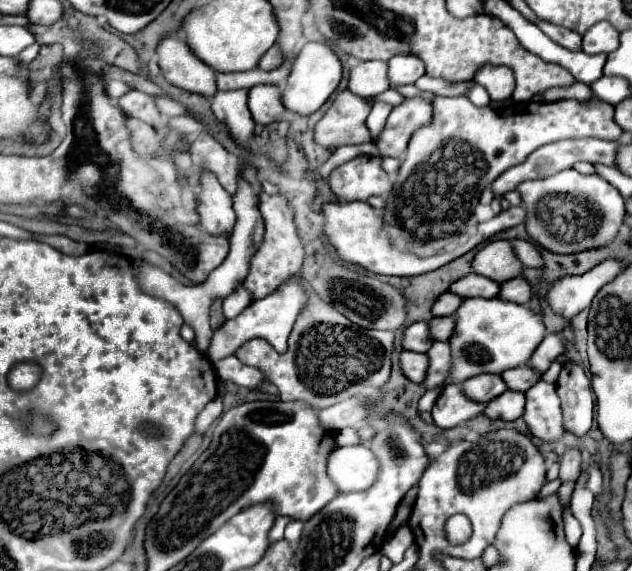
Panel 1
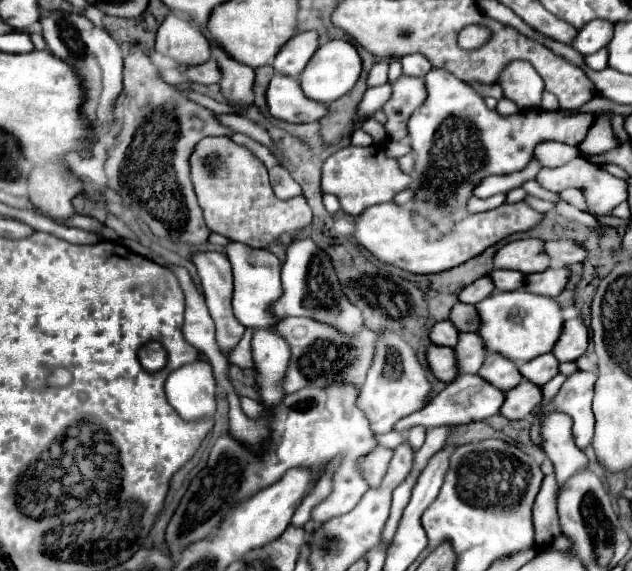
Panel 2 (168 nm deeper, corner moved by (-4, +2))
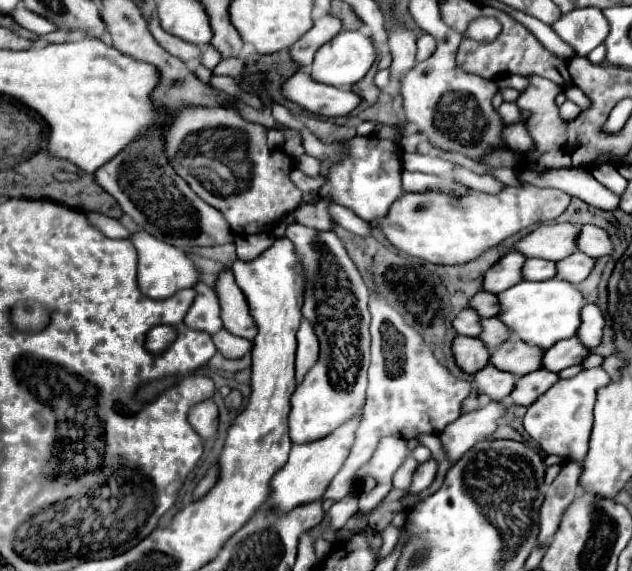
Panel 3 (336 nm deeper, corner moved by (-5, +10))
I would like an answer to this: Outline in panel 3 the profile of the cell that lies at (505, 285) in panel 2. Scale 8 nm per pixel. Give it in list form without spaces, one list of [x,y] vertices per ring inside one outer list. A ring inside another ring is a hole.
[[[529,258],[523,266],[523,278],[525,280],[549,280],[557,276],[557,266],[551,260],[541,258]]]

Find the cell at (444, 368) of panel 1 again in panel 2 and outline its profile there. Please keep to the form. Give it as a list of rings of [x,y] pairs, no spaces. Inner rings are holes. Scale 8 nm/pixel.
[[[460,334],[458,344],[454,346],[454,358],[456,368],[460,374],[476,374],[484,360],[484,348],[482,340],[478,340],[478,334]]]

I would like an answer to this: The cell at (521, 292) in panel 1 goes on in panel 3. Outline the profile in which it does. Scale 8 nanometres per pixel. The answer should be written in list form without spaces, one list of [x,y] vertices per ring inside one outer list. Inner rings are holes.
[[[575,252],[575,254],[567,256],[565,260],[557,262],[557,268],[559,268],[557,278],[567,280],[571,284],[579,284],[591,274],[593,266],[595,266],[595,258],[589,258],[583,252]]]

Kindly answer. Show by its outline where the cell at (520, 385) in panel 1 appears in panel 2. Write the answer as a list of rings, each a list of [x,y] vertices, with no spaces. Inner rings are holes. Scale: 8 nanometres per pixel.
[[[542,354],[536,360],[518,366],[520,374],[536,386],[546,384],[554,374],[558,374],[558,360],[552,354]]]

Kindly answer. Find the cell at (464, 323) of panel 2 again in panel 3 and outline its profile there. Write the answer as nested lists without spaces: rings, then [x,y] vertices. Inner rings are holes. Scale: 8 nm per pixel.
[[[479,292],[475,294],[475,300],[471,300],[469,304],[471,308],[475,308],[479,312],[481,318],[489,318],[489,316],[497,316],[499,308],[497,308],[497,296],[491,292]]]

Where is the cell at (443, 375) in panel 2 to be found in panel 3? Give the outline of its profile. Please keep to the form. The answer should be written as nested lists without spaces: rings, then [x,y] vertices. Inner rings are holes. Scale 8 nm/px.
[[[457,336],[453,342],[453,354],[457,366],[467,374],[475,374],[483,370],[489,364],[489,356],[491,356],[489,348],[479,338],[471,338],[471,336]]]

